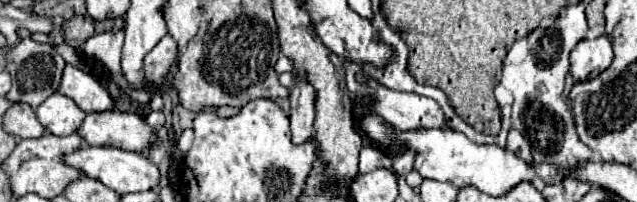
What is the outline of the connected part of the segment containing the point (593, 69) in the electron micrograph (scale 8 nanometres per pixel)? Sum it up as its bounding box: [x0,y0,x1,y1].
[571,35,613,81]

